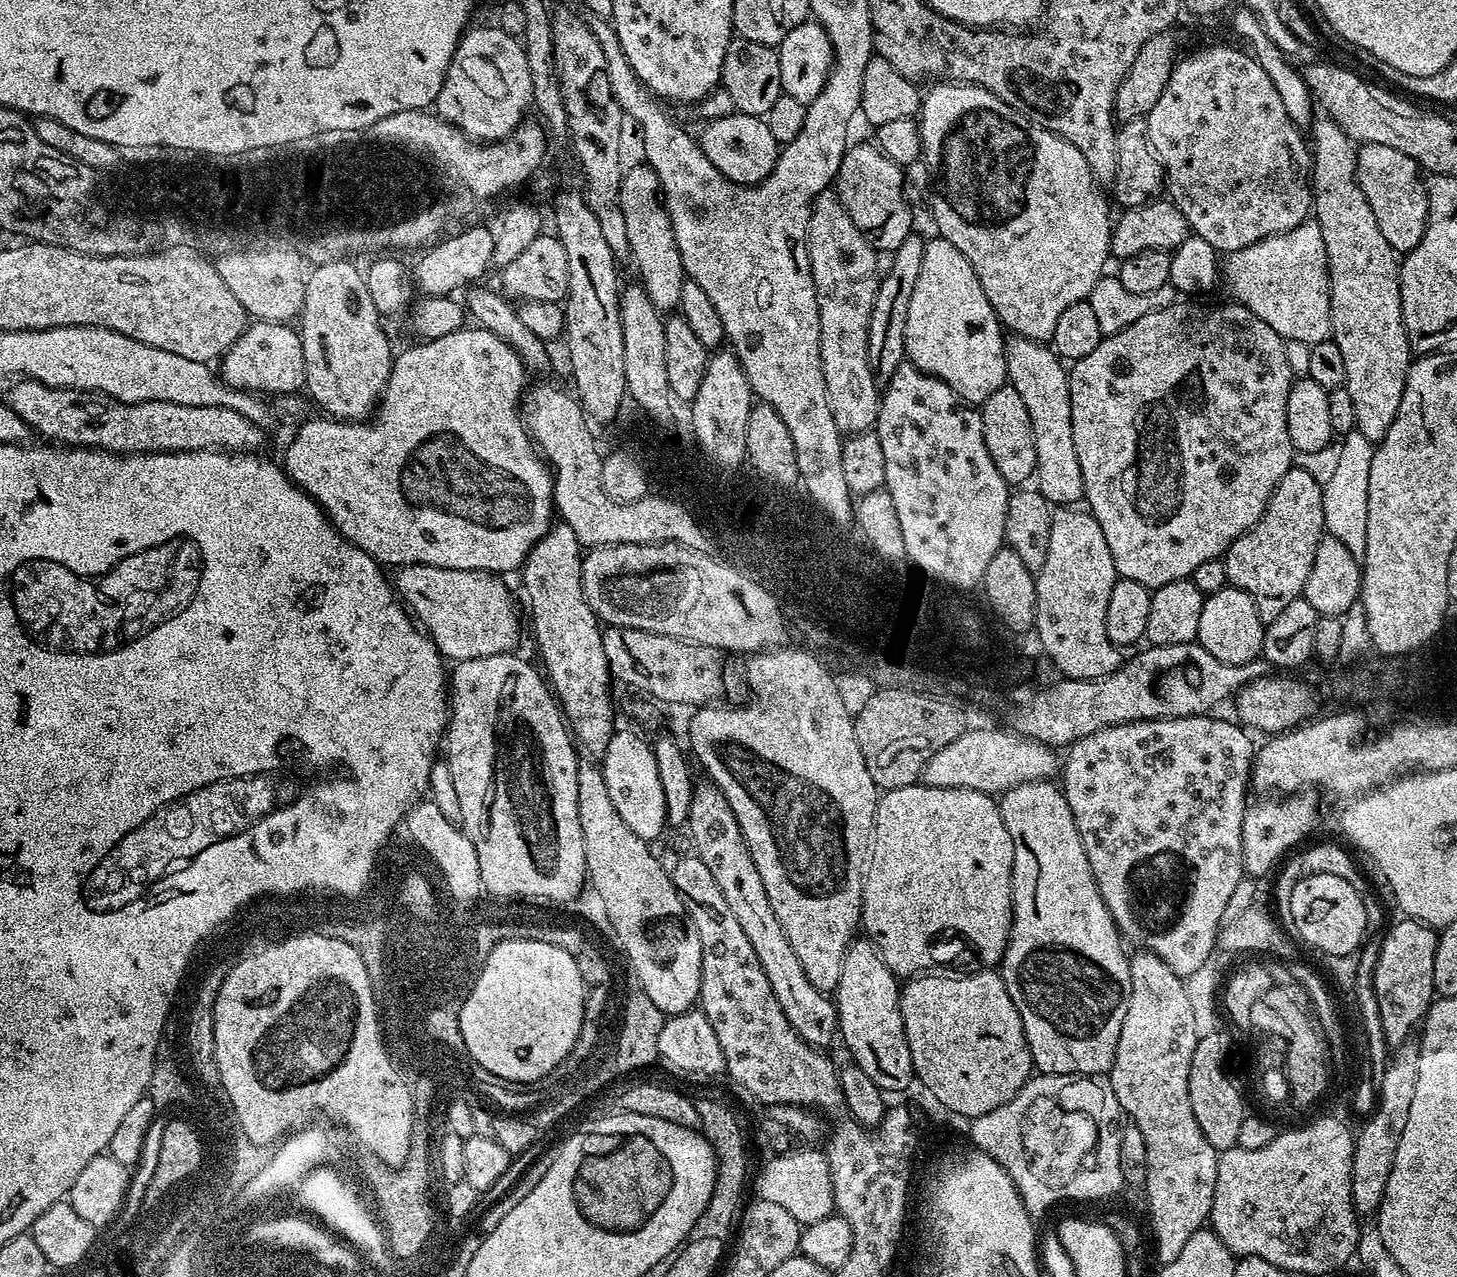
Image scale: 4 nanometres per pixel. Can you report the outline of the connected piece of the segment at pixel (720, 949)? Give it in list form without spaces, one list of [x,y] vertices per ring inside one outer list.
[[[688,854],[676,865],[671,865],[670,875],[684,904],[684,916],[692,923],[689,924],[691,931],[696,932],[698,942],[702,942],[702,982],[698,1008],[706,1014],[710,1026],[714,1026],[714,1034],[718,1034],[718,1046],[722,1046],[726,1076],[738,1087],[745,1088],[754,1099],[760,1100],[761,1105],[796,1104],[820,1114],[841,1111],[844,1108],[844,1095],[840,1089],[837,1065],[832,1065],[827,1051],[807,1044],[794,1030],[794,1026],[790,1026],[786,1014],[782,1014],[782,1006],[778,1006],[778,998],[774,998],[774,990],[770,990],[766,970],[762,970],[762,962],[758,962],[754,946],[750,946],[742,925],[734,919],[726,898],[722,898],[722,890],[718,890],[718,882],[714,882],[710,869],[695,854]]]

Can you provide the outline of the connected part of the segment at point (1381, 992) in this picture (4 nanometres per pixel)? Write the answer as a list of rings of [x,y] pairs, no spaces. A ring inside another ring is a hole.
[[[1400,918],[1400,921],[1390,928],[1383,933],[1384,941],[1380,944],[1380,953],[1376,956],[1370,982],[1378,998],[1378,1014],[1382,1018],[1385,1045],[1395,1046],[1407,1042],[1421,1027],[1428,1007],[1432,1005],[1436,992],[1434,954],[1438,932],[1437,929],[1411,918]]]

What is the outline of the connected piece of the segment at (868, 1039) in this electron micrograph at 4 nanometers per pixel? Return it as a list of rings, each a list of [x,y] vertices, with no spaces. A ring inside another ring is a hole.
[[[867,938],[853,939],[844,955],[842,978],[838,978],[838,986],[834,993],[838,1036],[841,1041],[844,1039],[844,1044],[848,1047],[849,1054],[852,1055],[849,1057],[855,1064],[888,1094],[904,1092],[911,1084],[914,1084],[910,1046],[906,1042],[906,1030],[900,1013],[901,991],[898,977],[886,966],[886,962],[882,962],[882,958],[872,941]]]

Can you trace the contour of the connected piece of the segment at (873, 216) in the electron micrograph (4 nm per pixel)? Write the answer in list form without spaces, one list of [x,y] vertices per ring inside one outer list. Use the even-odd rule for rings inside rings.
[[[853,143],[844,153],[834,181],[834,191],[850,214],[854,226],[860,228],[877,252],[895,252],[914,231],[913,209],[903,192],[904,168],[895,164],[875,143]]]

